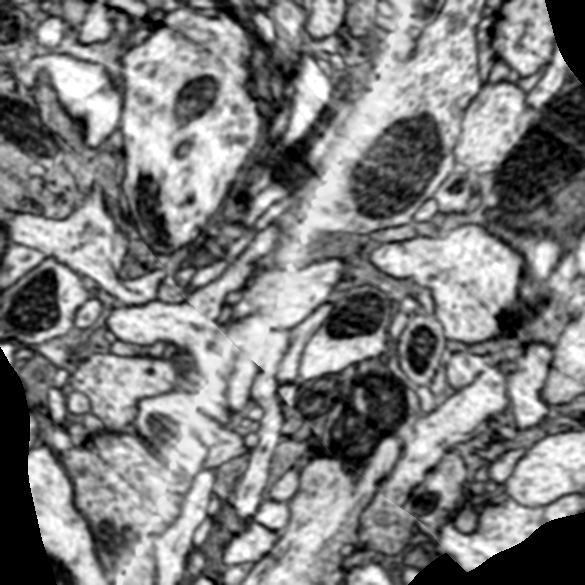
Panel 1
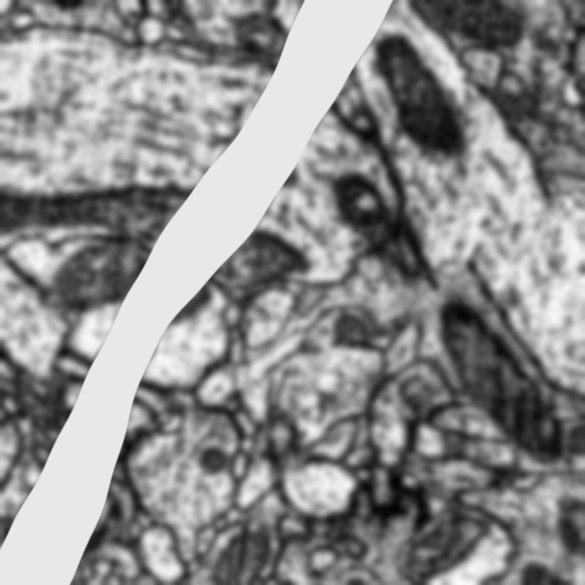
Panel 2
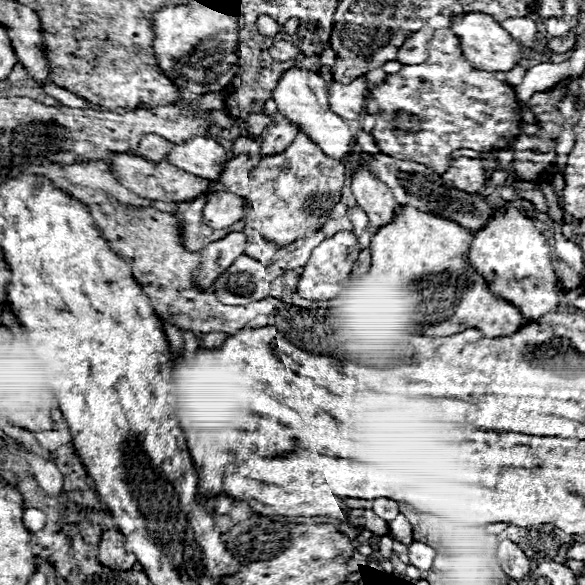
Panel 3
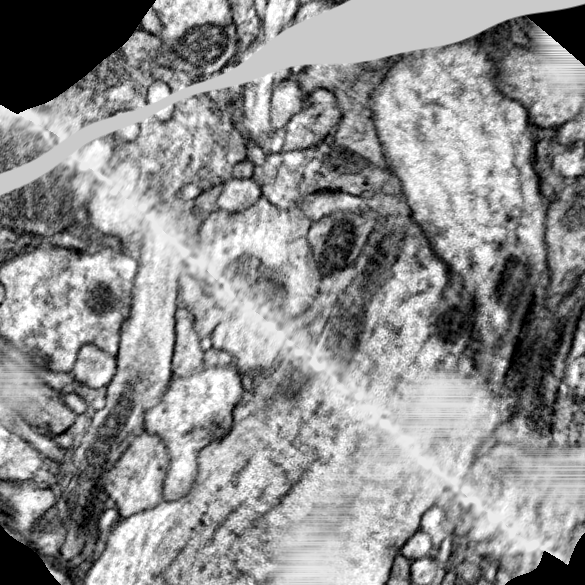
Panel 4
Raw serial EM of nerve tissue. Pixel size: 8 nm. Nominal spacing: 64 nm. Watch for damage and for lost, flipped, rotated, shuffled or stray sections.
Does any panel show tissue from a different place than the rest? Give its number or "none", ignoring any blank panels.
1

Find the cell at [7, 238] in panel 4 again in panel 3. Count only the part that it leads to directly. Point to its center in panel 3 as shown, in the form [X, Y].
[412, 52]

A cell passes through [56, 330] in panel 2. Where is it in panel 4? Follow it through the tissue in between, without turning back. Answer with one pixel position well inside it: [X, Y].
[135, 480]

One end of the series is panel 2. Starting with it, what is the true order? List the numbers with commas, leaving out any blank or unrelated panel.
2, 3, 4

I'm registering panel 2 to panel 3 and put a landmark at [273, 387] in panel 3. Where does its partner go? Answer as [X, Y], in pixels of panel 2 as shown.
[309, 226]

